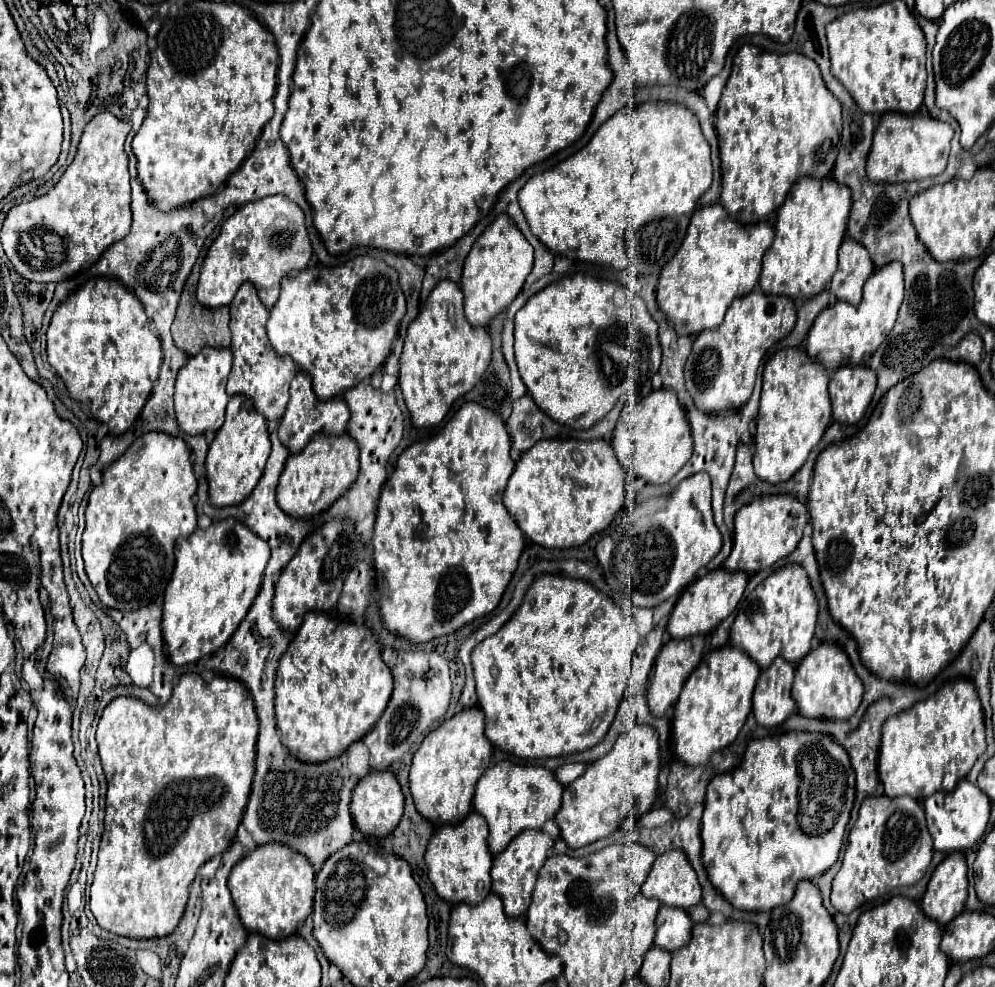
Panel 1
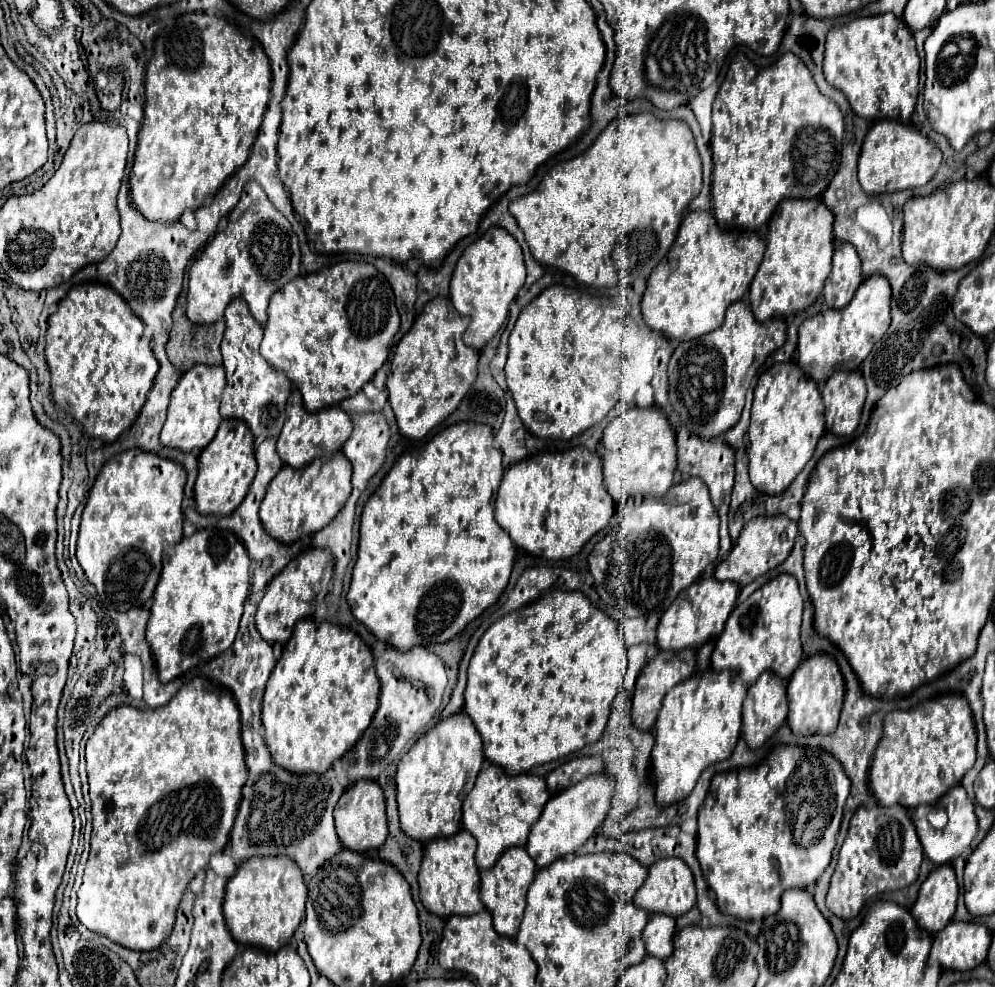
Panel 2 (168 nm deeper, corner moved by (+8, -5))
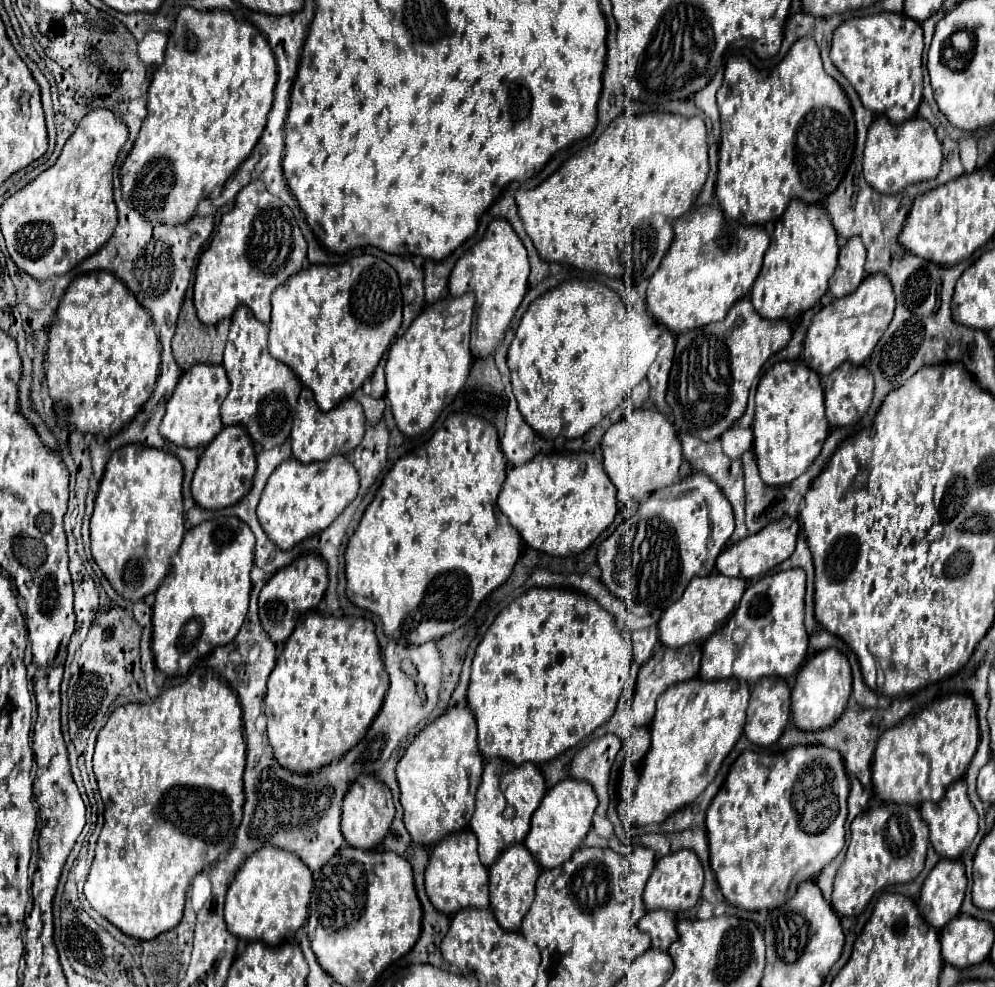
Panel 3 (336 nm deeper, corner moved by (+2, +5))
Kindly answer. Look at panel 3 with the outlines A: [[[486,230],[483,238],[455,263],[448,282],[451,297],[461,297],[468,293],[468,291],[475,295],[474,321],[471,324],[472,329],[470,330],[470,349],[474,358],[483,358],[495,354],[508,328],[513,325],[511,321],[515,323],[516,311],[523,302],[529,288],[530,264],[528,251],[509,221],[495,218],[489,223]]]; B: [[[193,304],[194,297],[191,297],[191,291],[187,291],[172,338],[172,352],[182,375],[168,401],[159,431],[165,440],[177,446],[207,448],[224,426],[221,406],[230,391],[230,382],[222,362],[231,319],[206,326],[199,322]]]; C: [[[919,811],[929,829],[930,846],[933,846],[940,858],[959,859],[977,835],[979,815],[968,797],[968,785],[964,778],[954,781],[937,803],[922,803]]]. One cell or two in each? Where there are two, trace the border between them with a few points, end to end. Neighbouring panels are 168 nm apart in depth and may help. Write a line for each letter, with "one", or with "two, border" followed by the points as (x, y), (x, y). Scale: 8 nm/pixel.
A: one
B: two, border (221, 364), (199, 362), (182, 372)
C: one

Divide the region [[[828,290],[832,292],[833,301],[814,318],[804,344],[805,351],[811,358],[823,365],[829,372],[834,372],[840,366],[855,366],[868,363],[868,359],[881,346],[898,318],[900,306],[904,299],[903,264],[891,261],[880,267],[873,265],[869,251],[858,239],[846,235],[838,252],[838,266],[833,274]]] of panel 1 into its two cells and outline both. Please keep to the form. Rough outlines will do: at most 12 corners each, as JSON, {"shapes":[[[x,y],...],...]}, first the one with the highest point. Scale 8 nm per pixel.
{"shapes":[[[847,234],[828,284],[857,305],[875,269],[867,248]],[[903,264],[876,267],[859,304],[833,299],[805,351],[831,373],[867,364],[903,299]]]}

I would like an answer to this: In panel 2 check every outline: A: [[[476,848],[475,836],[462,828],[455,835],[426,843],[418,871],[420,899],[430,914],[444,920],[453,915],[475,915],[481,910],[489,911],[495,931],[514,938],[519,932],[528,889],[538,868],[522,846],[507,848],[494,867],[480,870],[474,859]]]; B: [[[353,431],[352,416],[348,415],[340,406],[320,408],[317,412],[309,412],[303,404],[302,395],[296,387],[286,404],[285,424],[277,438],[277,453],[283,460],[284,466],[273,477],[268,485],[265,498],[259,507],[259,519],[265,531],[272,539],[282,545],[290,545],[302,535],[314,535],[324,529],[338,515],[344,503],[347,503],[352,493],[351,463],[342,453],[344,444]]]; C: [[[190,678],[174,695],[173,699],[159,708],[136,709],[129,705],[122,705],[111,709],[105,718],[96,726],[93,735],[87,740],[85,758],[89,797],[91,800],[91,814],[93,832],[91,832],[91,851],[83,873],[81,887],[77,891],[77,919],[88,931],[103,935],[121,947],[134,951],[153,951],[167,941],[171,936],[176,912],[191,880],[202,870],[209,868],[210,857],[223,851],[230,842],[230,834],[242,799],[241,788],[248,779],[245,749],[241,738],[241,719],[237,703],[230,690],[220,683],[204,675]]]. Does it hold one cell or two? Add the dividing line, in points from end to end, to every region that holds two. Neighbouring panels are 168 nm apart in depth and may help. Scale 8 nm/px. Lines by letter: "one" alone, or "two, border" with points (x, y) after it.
A: two, border (480, 870), (479, 898), (484, 909)
B: two, border (341, 452), (339, 451), (330, 457), (319, 457), (298, 469), (288, 464), (284, 465)
C: one

